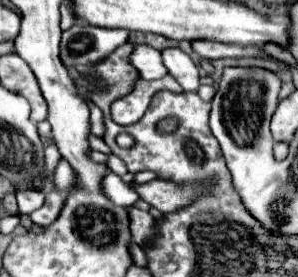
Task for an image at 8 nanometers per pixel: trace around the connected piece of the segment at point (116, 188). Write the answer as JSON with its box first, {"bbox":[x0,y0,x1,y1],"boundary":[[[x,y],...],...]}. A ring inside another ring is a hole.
{"bbox":[101,173,139,207],"boundary":[[[107,173],[101,181],[101,189],[103,189],[103,195],[113,203],[113,205],[123,205],[123,207],[129,207],[133,205],[139,197],[135,195],[135,191],[131,191],[131,187],[127,187],[119,175],[115,173]]]}

